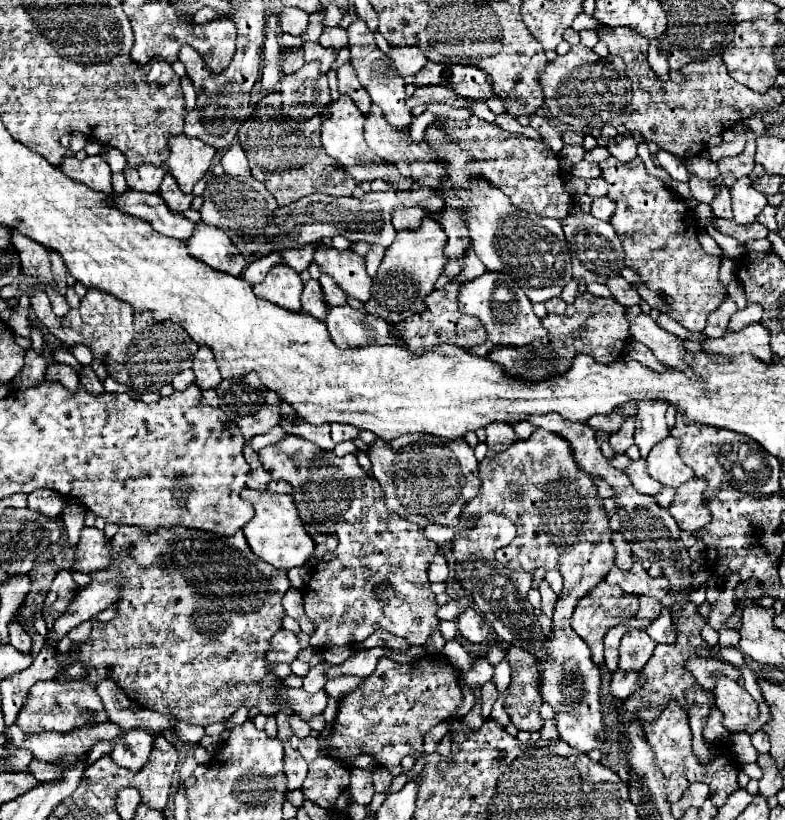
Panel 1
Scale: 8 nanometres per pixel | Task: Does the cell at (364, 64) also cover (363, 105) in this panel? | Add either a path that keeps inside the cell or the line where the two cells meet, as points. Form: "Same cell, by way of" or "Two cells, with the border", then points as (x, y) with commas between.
Two cells, with the border (350, 63), (356, 72), (358, 81), (369, 93), (372, 105)

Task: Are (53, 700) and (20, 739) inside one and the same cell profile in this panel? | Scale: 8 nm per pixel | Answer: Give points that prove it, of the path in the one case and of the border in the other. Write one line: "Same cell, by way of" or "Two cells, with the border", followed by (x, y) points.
Two cells, with the border (16, 724), (25, 732), (55, 731), (61, 734), (70, 734), (73, 730), (86, 727), (88, 725)

